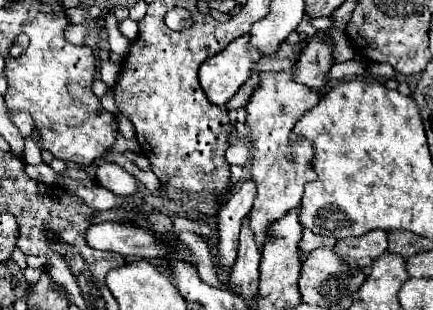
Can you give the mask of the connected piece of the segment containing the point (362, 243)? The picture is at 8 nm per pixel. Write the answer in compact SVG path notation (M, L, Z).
M374 230L360 238L338 240L334 252L338 254L338 258L342 258L348 264L354 264L358 268L368 268L378 256L386 252L386 246L388 246L386 232Z

